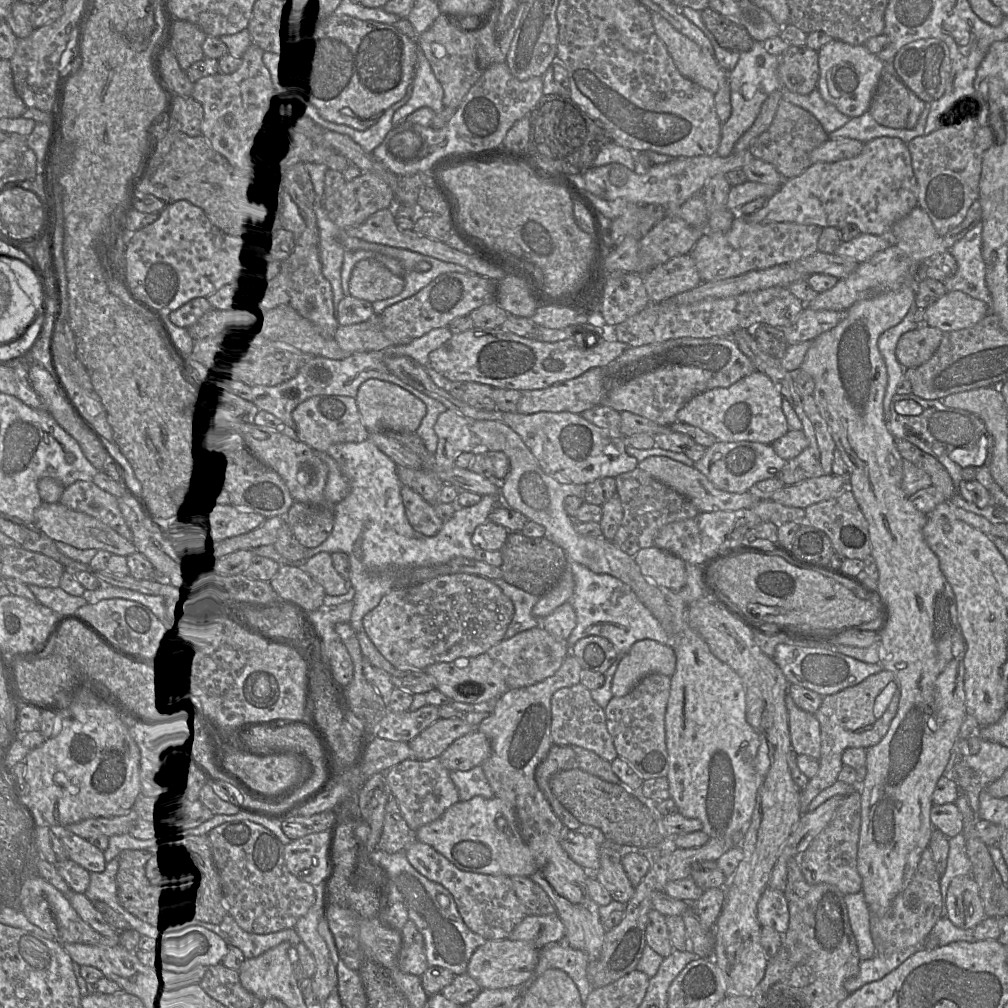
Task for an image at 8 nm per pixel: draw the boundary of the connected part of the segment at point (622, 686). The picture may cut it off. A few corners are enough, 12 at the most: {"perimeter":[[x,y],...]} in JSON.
{"perimeter":[[652,639],[635,642],[613,676],[622,697],[646,675],[671,677],[672,647]]}

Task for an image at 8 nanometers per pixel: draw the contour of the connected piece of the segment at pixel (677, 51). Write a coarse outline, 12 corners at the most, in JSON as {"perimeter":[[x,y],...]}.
{"perimeter":[[651,12],[676,68],[714,94],[729,72],[714,55]]}

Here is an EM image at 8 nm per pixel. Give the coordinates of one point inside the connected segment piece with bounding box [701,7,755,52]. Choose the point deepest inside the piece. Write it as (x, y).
(731, 36)

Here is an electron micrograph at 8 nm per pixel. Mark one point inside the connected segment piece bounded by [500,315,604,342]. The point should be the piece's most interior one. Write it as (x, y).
(525, 327)

